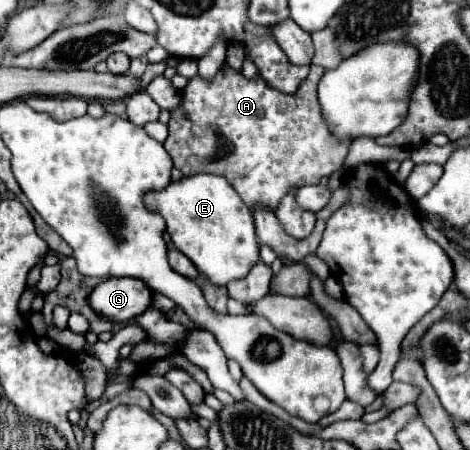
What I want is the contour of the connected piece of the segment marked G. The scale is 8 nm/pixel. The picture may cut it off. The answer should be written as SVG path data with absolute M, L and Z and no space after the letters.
M107 278L87 296L89 306L115 324L129 322L151 304L151 290L141 280Z

